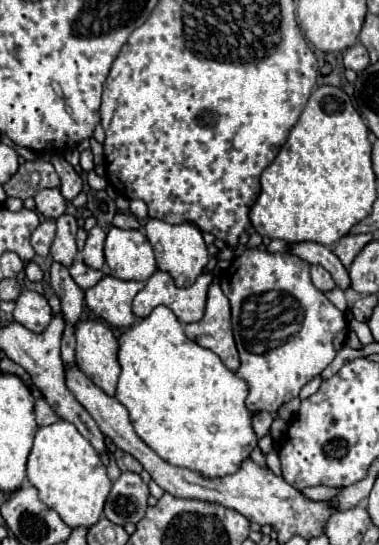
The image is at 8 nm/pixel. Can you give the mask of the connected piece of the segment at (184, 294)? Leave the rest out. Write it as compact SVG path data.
M156 271L146 287L134 297L132 311L136 317L148 317L154 307L166 305L174 311L180 323L196 323L204 315L206 293L212 283L212 273L204 273L190 287L176 287L166 271Z

